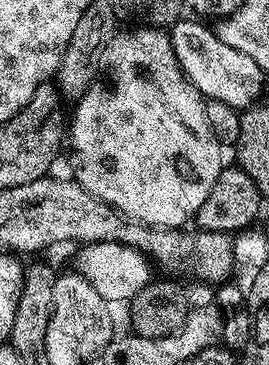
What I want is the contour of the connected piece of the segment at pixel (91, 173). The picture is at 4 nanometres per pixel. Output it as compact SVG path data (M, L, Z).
M132 26L129 32L123 32L123 30L117 31L113 39L105 48L104 57L101 59L99 75L93 80L92 85L86 90L83 97L80 100L75 101L74 108L76 108L76 113L72 116L72 124L70 120L70 144L72 140L72 164L76 167L76 172L74 172L74 178L76 181L86 189L90 194L97 196L102 202L106 202L111 206L111 208L116 209L117 212L123 212L129 220L139 220L142 224L148 224L152 228L184 228L185 225L195 217L198 206L202 206L202 202L206 202L206 194L210 190L210 186L214 186L214 182L218 182L218 174L224 167L226 167L226 160L220 157L220 152L222 152L222 145L214 138L214 130L210 130L210 122L206 122L206 110L204 109L205 97L200 95L198 91L191 82L188 81L188 75L180 69L180 63L178 58L174 54L172 49L172 37L163 27L160 26Z

